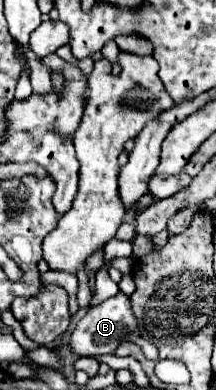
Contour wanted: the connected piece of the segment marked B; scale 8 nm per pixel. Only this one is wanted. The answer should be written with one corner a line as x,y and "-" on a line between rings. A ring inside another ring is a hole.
117,294
97,306
91,306
85,314
85,318
81,318
71,334
71,348
75,356
99,356
99,354
113,354
115,348
123,342
123,340
131,340
135,344
139,344
143,348
143,352
147,354
147,358
157,360
157,346
145,338
141,338
141,332
137,328
137,318
131,310
131,302
129,296
125,294

